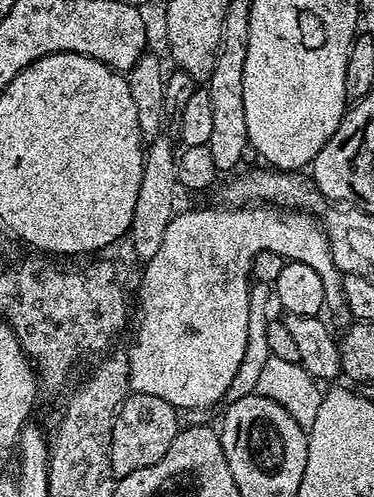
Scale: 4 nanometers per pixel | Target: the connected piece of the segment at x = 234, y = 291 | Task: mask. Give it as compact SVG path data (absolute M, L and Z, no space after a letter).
M269 203L221 208L175 212L156 255L145 262L142 286L138 289L138 334L134 337L138 345L128 352L130 388L135 393L156 395L179 411L206 409L216 404L237 379L250 345L249 331L238 329L238 309L250 305L250 260L260 251L276 251L286 261L308 263L316 275L327 279L339 276L326 231L309 212Z

